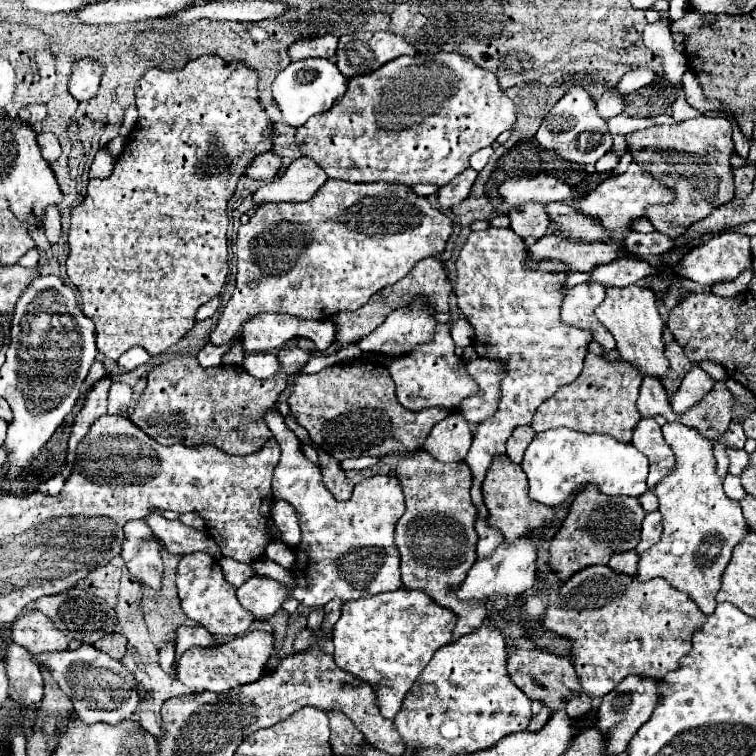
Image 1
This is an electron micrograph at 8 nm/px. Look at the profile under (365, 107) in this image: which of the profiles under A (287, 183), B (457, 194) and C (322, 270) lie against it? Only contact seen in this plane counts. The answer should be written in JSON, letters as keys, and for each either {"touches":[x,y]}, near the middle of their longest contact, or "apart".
{"A":{"touches":[316,164]},"B":{"touches":[455,176]},"C":{"touches":[370,182]}}

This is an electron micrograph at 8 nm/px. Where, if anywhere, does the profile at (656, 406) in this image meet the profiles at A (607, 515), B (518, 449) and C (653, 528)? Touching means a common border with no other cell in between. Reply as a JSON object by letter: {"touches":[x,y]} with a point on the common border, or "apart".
{"A":"apart","B":"apart","C":"apart"}

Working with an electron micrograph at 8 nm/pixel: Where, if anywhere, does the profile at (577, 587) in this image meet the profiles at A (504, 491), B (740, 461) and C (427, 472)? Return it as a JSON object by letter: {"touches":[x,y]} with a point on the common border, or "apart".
{"A":"apart","B":"apart","C":"apart"}

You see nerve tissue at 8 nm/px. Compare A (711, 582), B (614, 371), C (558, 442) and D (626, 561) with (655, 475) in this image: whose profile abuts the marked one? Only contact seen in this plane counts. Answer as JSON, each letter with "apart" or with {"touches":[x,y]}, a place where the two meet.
{"A":{"touches":[674,456]},"B":{"touches":[633,429]},"C":{"touches":[647,461]},"D":"apart"}

